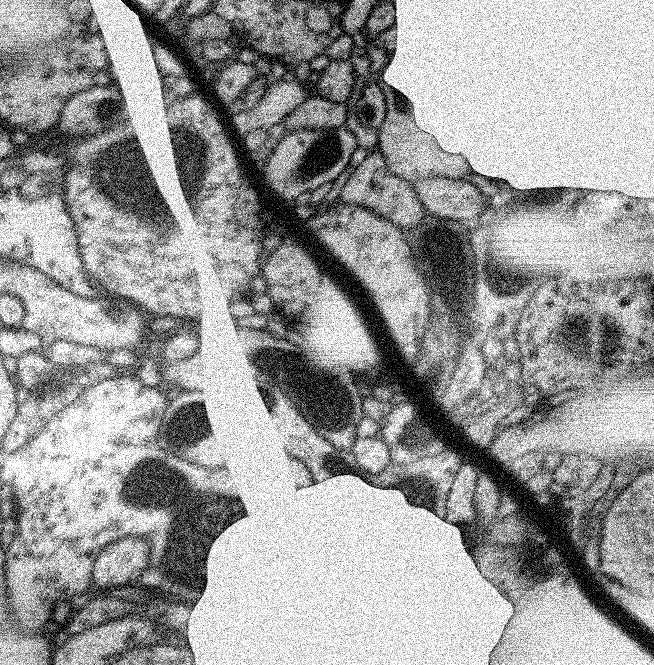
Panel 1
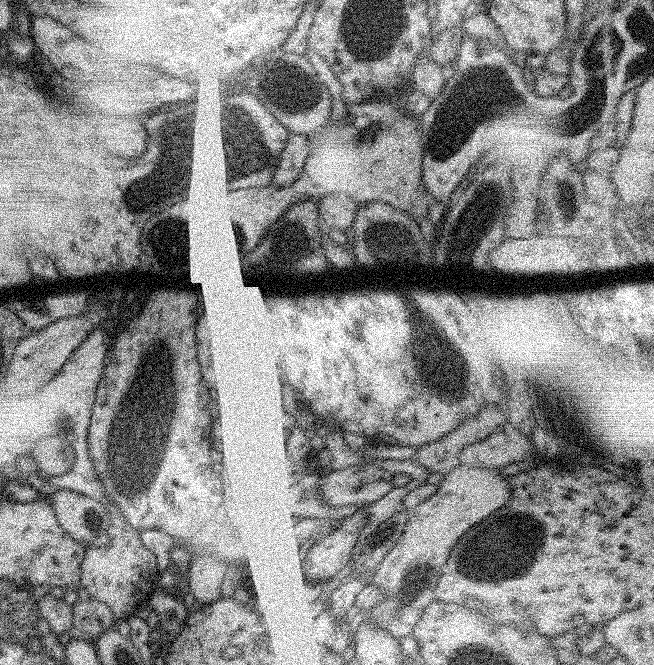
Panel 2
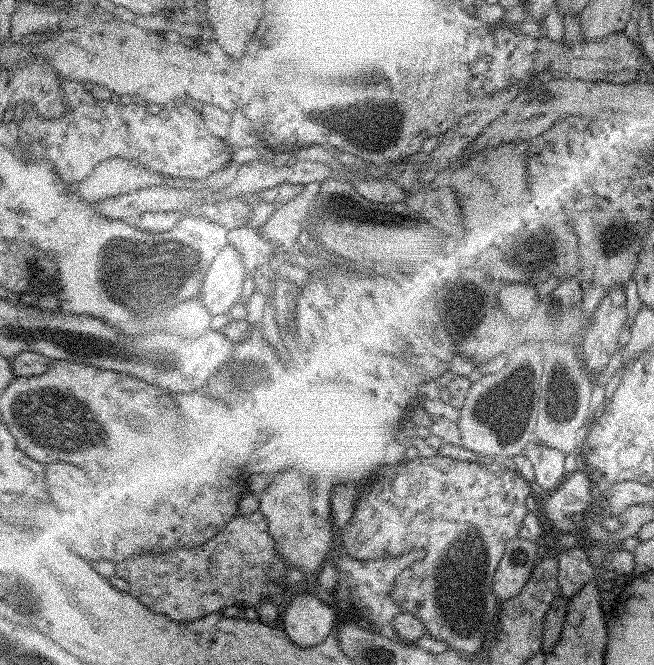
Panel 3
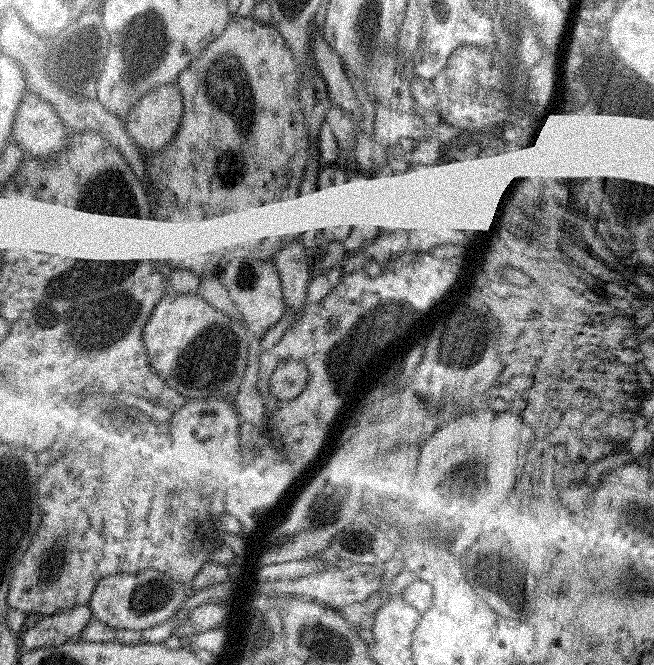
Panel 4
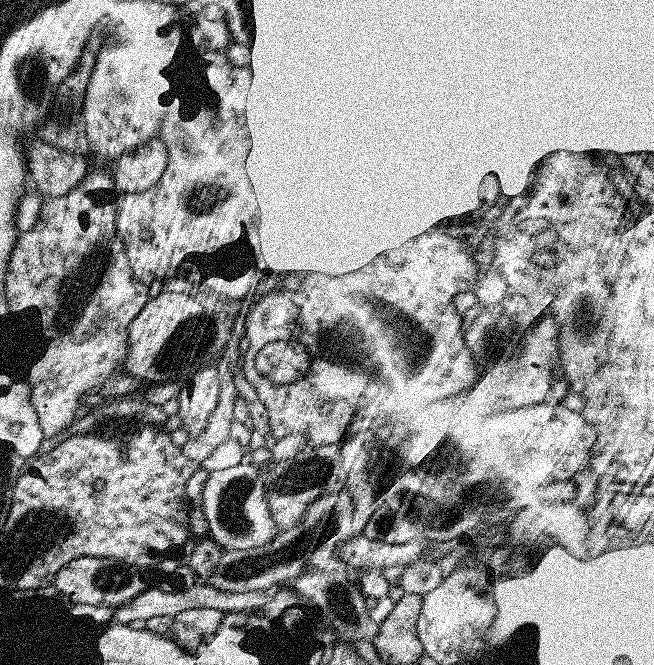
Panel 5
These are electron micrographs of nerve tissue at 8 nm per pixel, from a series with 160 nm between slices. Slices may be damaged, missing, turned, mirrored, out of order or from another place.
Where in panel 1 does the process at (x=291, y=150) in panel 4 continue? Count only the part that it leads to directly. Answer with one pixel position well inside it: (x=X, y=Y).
(x=86, y=476)

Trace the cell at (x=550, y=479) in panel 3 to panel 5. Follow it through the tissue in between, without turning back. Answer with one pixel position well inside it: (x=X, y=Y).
(x=328, y=523)

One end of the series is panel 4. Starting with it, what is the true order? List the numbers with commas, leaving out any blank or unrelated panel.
4, 5, 3, 1, 2

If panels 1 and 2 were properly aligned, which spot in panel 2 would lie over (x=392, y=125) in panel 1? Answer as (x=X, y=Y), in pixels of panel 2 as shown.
(x=428, y=509)

